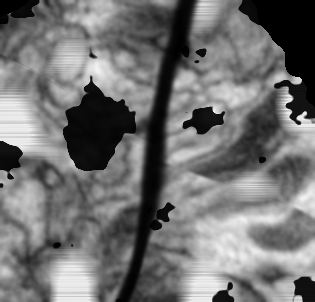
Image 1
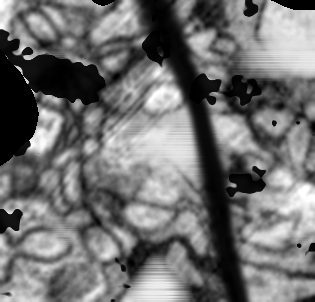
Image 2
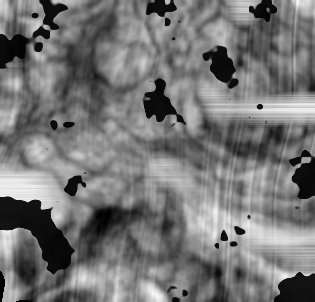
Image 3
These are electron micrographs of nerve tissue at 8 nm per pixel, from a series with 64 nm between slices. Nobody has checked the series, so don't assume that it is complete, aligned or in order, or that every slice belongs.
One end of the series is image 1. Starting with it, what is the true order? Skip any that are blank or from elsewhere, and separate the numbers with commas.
1, 3, 2

